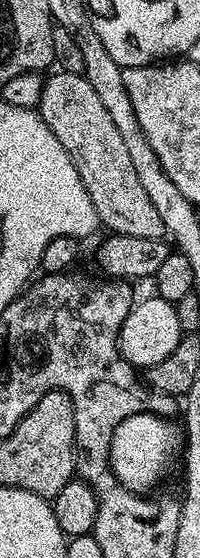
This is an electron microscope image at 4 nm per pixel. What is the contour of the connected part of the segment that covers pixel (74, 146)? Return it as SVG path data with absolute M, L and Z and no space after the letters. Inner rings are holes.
M53 73L45 78L39 113L47 128L55 132L55 140L59 140L67 156L71 156L71 164L75 164L79 180L83 180L91 204L95 204L100 225L114 234L162 237L165 234L163 220L159 220L155 204L147 200L147 192L143 192L143 184L139 184L139 175L131 164L131 155L123 145L123 136L119 136L119 128L115 128L95 88L91 88L84 73ZM129 222L133 222L133 226L129 226Z

